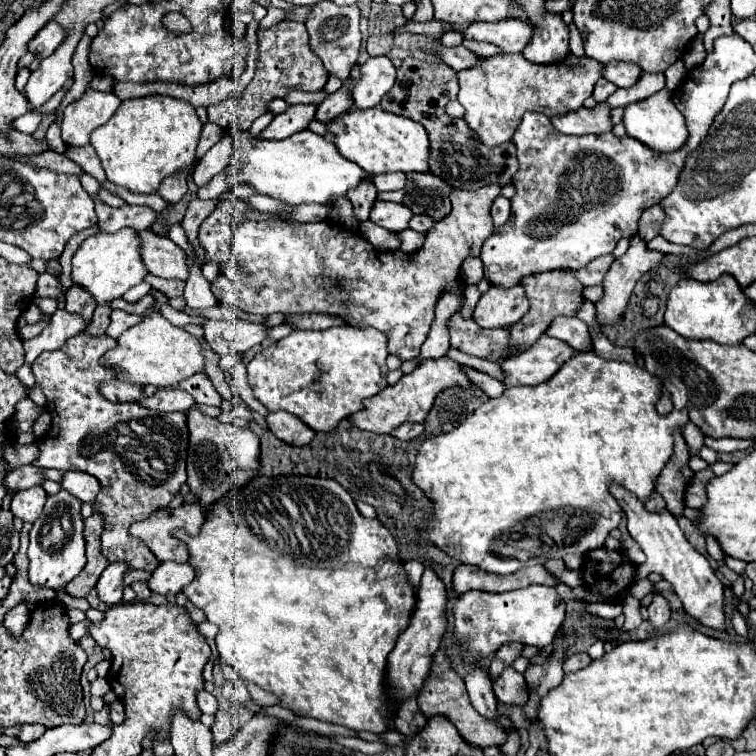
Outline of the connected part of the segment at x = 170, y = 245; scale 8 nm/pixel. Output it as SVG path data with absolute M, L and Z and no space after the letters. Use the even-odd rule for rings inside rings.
M151 229L139 233L139 255L147 271L155 277L185 281L189 275L185 253L171 239L155 235Z

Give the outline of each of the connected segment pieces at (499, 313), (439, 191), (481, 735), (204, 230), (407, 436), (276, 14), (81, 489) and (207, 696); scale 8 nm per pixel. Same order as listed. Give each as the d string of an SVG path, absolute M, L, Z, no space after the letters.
M515 285L509 289L491 287L485 291L473 311L473 319L477 325L485 329L511 327L529 311L529 299L525 295L523 285Z
M409 173L407 179L413 181L415 189L405 191L403 205L415 215L429 215L433 221L441 221L451 211L449 195L453 187L443 179L431 173Z
M437 651L433 655L433 663L431 663L431 669L429 669L429 675L423 683L423 689L417 697L417 703L419 703L419 709L421 713L431 719L431 717L439 717L443 715L447 721L451 721L455 725L455 729L459 731L459 735L473 747L493 747L493 745L501 745L507 735L505 735L505 729L511 727L511 721L507 717L499 717L499 721L491 721L491 719L485 719L481 717L475 707L471 705L469 701L469 695L467 695L467 689L465 689L465 683L461 677L455 675L455 671L451 669L449 665L449 659L445 655L445 651Z
M221 201L217 209L201 223L199 241L207 251L207 259L217 261L223 267L223 261L231 255L231 221L243 217L243 211L249 209L243 201Z
M403 423L401 427L397 427L391 437L401 439L401 441L411 441L415 437L419 437L423 433L423 425L421 423Z
M269 7L269 9L267 9L267 15L265 15L265 17L259 21L259 29L273 27L273 25L277 25L281 19L285 19L285 11L283 11L283 9Z
M67 471L61 479L61 489L71 493L75 499L87 503L95 499L95 493L99 493L99 483L95 477L79 471Z
M199 691L199 693L197 693L197 707L199 707L201 713L215 715L215 711L217 711L217 701L215 701L215 697L213 697L211 693Z

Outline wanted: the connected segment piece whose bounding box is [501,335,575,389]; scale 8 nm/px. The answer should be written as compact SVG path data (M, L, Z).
M541 335L531 347L527 347L525 351L521 351L513 357L507 357L501 363L501 369L505 373L503 387L507 389L513 385L545 383L573 355L575 355L575 351L567 343Z

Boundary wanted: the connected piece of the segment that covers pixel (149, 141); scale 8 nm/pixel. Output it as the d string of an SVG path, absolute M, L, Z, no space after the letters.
M149 95L123 101L115 115L91 133L91 145L111 183L135 193L155 193L163 177L195 161L201 127L195 109L187 101L167 95Z

